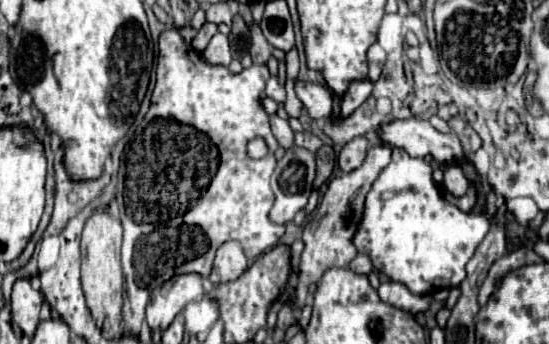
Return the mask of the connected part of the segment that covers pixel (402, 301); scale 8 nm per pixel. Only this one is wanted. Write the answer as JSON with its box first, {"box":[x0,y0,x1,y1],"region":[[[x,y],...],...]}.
{"box":[378,282,430,314],"region":[[[384,282],[378,288],[378,296],[382,302],[394,306],[394,308],[402,308],[410,314],[418,314],[424,312],[430,304],[430,296],[414,296],[404,284],[398,282]]]}

